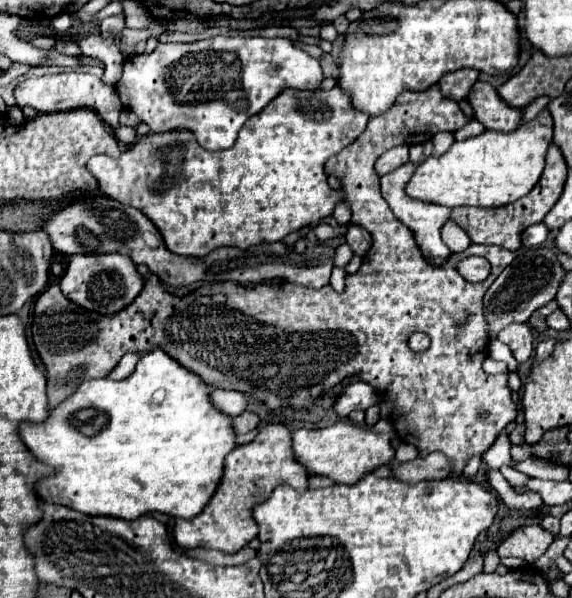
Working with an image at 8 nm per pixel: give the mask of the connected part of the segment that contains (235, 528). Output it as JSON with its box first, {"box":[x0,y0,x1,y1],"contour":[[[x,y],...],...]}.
{"box":[173,423,309,553],"contour":[[[281,423],[265,425],[257,437],[247,443],[235,447],[225,457],[225,469],[217,491],[205,509],[193,519],[177,519],[173,527],[173,539],[181,549],[217,549],[223,553],[237,553],[257,535],[257,523],[251,515],[253,505],[267,499],[267,495],[279,487],[289,485],[295,491],[307,489],[309,471],[293,459],[291,451],[291,431]]]}

